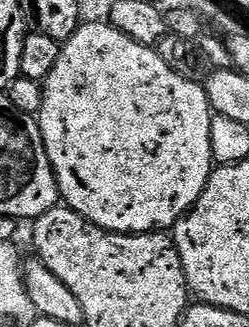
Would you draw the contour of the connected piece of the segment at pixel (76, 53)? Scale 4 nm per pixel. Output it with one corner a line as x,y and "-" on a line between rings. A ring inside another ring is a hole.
104,20
93,21
90,25
78,24
74,33
61,45
61,54
51,67
51,75
47,75
41,86
43,103
39,114
39,124
43,143
47,151
47,159
53,168
57,186
61,192
61,201
73,209
92,225
105,229
109,233
152,233
165,231
177,224
177,220
188,213
189,208
203,195
213,174
215,162
211,155
211,123
215,116
209,107
204,84
183,79
183,75
175,75
163,59
159,59
156,48
135,43
135,39
127,39
123,31
106,23

